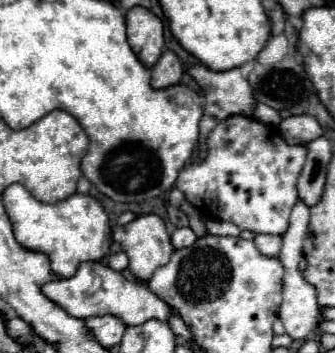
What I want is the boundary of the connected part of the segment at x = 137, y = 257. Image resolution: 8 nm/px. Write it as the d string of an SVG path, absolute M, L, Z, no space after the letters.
M143 215L125 227L115 227L113 241L127 251L129 269L141 281L149 281L155 269L167 265L175 251L165 223L157 215Z

